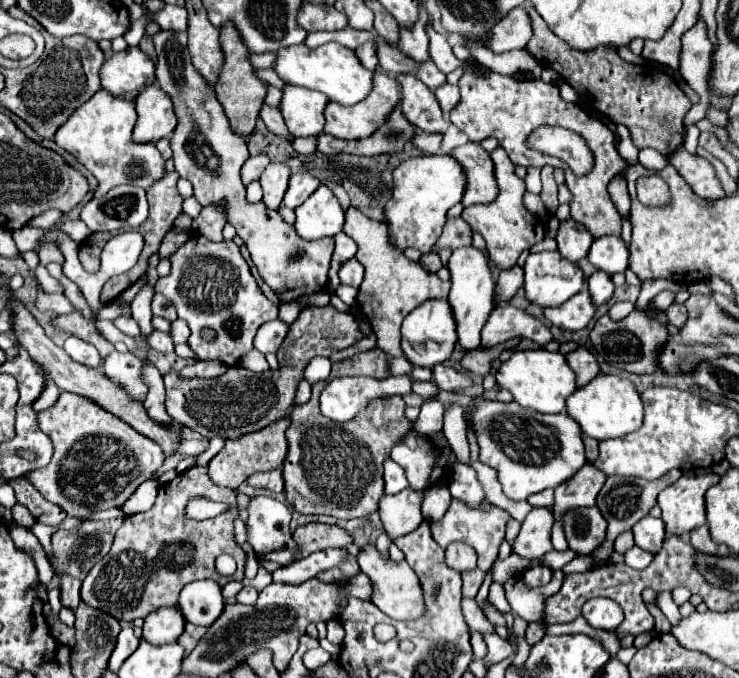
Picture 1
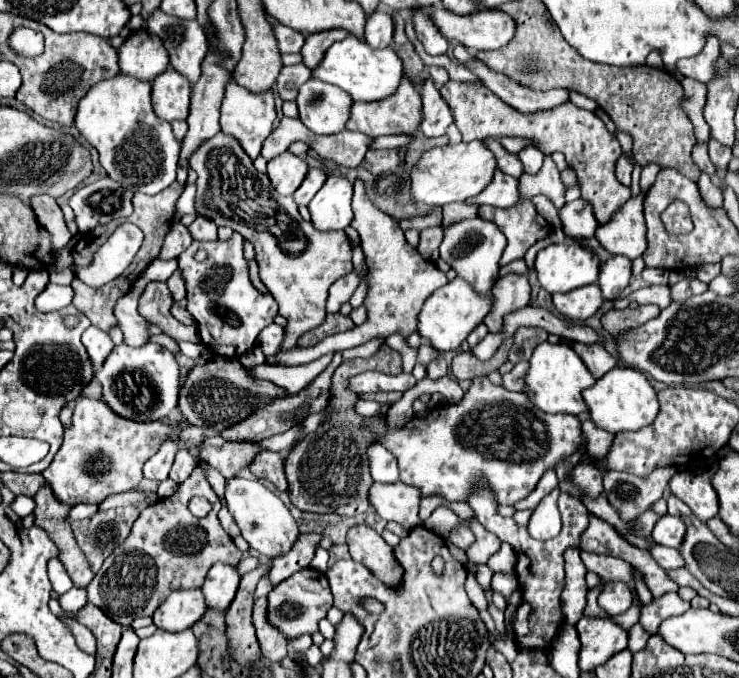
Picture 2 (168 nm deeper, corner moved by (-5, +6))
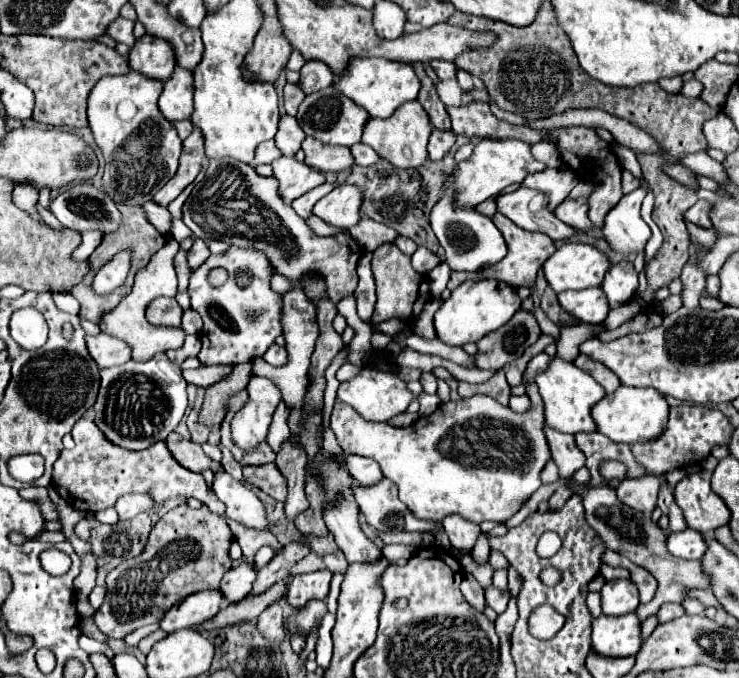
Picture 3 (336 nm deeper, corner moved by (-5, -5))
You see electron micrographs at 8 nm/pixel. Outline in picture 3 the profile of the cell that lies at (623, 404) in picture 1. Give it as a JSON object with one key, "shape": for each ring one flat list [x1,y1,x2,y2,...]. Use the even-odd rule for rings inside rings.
{"shape":[[622,384,614,394,608,394,592,408,592,418,598,426,598,432,606,434,616,443,646,442,646,440,654,440,658,434,666,430,668,402,666,396,654,388,632,388]]}

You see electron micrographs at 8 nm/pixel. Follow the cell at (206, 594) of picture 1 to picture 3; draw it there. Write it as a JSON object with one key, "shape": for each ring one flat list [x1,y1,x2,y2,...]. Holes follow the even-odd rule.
{"shape":[[246,560,224,574,220,590,228,602,238,602,252,592,254,580,256,580,254,564,250,560]]}

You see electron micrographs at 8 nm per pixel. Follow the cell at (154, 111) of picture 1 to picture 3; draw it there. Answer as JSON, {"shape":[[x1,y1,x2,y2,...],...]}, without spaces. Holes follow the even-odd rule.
{"shape":[[176,66,174,74,170,76,170,80,164,82,164,92,162,92,160,100,158,100,160,112,170,122,186,120,194,112,192,96,194,96,192,72,186,70,186,68,178,68]]}

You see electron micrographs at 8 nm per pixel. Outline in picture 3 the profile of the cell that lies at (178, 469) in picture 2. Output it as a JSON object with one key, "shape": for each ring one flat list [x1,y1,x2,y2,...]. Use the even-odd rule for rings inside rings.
{"shape":[[84,416,76,422,72,430,72,438,76,442,76,448,64,450,60,458,56,460,56,470,52,472,52,486,56,484,56,490,62,498,68,500,70,506,82,512,98,512,104,508,110,508,116,504,116,500,124,494,150,494,154,504,162,504,170,498,198,498,202,504,206,504,214,514,226,518,224,504,214,496,210,486,206,484,202,474,190,472,184,466,180,466,172,454,168,452,164,442,158,442,146,450,140,452,126,452,124,448,114,446,106,440,106,436,100,432,100,428,94,424,90,416]]}

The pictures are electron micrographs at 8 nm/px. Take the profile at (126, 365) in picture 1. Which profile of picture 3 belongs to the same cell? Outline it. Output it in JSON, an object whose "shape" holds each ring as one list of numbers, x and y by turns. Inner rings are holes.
{"shape":[[158,354,148,362,126,362,122,366,100,372,102,384,94,404,94,422,104,436,126,450,144,450,158,440,166,440,178,426,188,406,186,380,178,364,166,354]]}

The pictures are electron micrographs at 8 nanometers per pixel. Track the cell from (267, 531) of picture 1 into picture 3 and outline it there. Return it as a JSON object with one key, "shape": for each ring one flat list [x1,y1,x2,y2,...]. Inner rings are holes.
{"shape":[[214,472,212,482,214,494,226,504,226,516,232,520,238,520,246,526,266,530,266,510,264,504,258,500,258,496,242,486,238,480,234,480,228,472]]}

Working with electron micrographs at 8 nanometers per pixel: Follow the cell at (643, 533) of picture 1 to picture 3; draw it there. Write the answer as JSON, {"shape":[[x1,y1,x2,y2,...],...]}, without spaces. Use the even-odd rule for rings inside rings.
{"shape":[[698,530,670,532,668,550,678,558,700,560,706,554,706,536]]}

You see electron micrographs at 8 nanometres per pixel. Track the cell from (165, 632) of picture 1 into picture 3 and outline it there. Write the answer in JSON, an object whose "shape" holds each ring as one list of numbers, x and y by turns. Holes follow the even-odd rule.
{"shape":[[206,590,206,592,194,592,194,596,188,596,182,600,182,604,174,604,170,612,160,622,160,628,166,632,174,632,180,628,192,628,196,624,202,624,218,614,222,606,222,592,220,590]]}

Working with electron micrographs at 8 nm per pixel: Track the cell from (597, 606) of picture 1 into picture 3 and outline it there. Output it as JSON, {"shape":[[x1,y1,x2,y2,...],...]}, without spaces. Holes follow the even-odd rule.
{"shape":[[610,580,602,588,602,612,608,616,622,616,638,608,638,588,632,580]]}

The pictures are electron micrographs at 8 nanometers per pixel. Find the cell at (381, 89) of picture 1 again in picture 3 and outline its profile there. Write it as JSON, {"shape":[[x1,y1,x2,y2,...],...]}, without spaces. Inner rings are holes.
{"shape":[[414,100,414,102,406,102,398,108,398,112,394,112,394,116,386,118,386,120,378,120,378,118,370,118,368,124,364,126,364,134,362,134,362,142,368,144,370,148,376,150,376,154,390,162,396,168,408,170,408,168,420,168,426,158,426,146,428,146,428,138,430,138,432,126,430,126,430,118,426,114,426,110]]}

